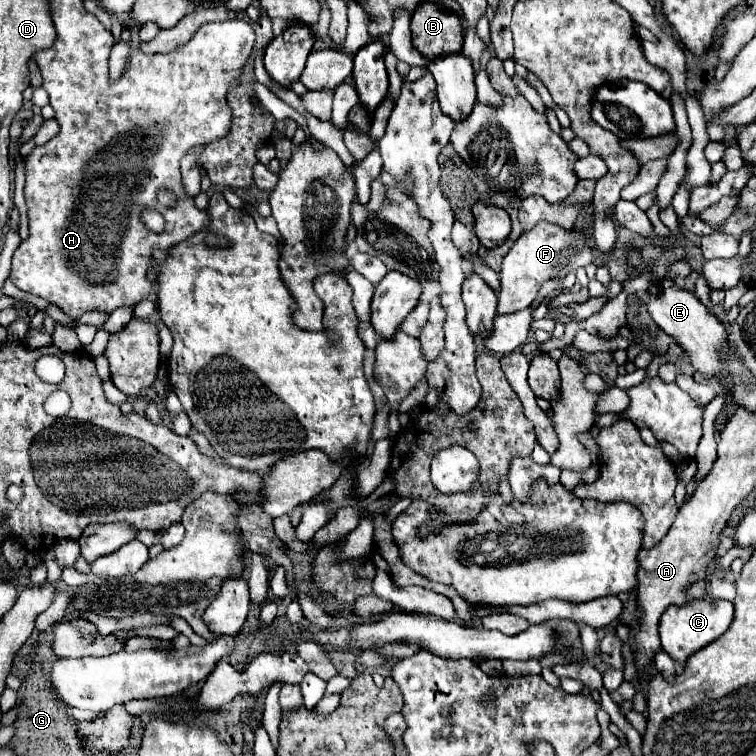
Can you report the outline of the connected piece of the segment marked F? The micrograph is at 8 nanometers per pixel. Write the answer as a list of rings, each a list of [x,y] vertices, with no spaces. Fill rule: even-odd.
[[[538,223],[530,231],[526,231],[508,255],[502,261],[500,271],[500,293],[498,293],[498,313],[516,313],[528,307],[540,289],[540,285],[548,279],[562,279],[568,271],[576,271],[578,267],[586,267],[594,261],[594,251],[590,249],[590,233],[588,231],[566,231],[552,223]]]

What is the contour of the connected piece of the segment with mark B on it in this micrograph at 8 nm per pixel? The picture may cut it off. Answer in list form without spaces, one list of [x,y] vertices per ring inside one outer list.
[[[420,3],[410,23],[412,43],[428,61],[460,53],[464,41],[462,19],[442,3]]]

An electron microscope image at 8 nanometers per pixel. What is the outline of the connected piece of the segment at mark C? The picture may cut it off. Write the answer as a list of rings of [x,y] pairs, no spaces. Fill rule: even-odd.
[[[702,597],[702,599],[692,599],[682,607],[668,607],[662,617],[660,617],[660,643],[662,649],[680,665],[686,663],[686,659],[718,639],[732,623],[734,615],[734,605],[730,601],[714,599],[714,597]]]

